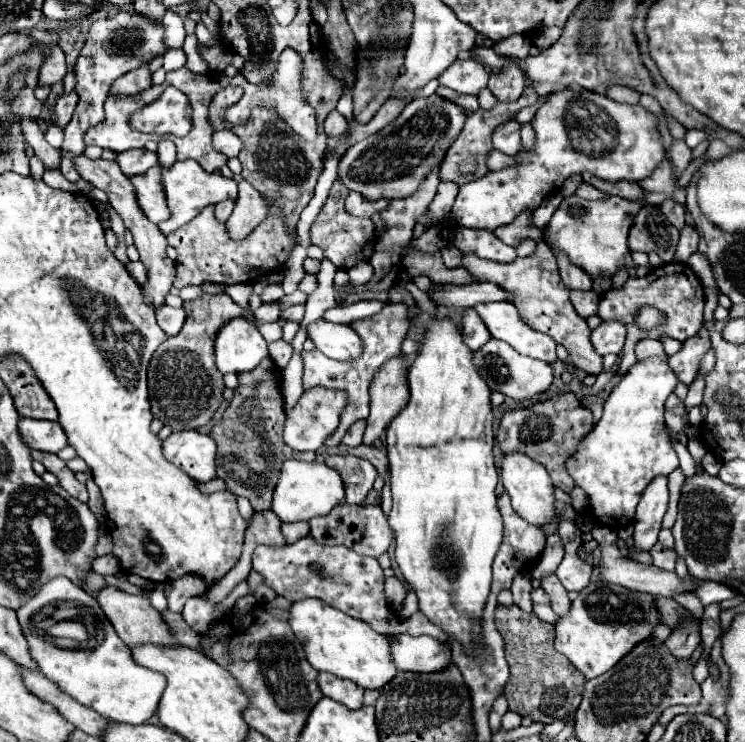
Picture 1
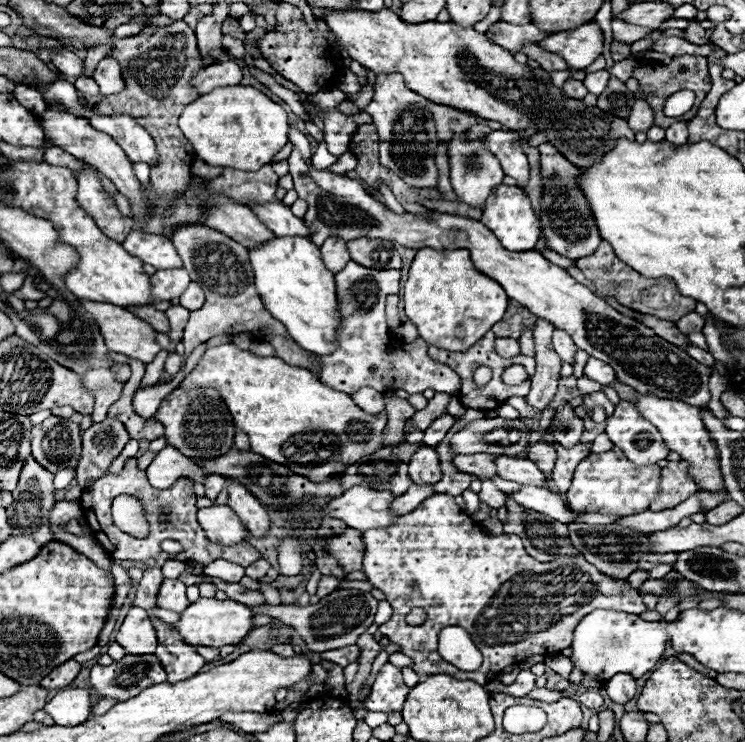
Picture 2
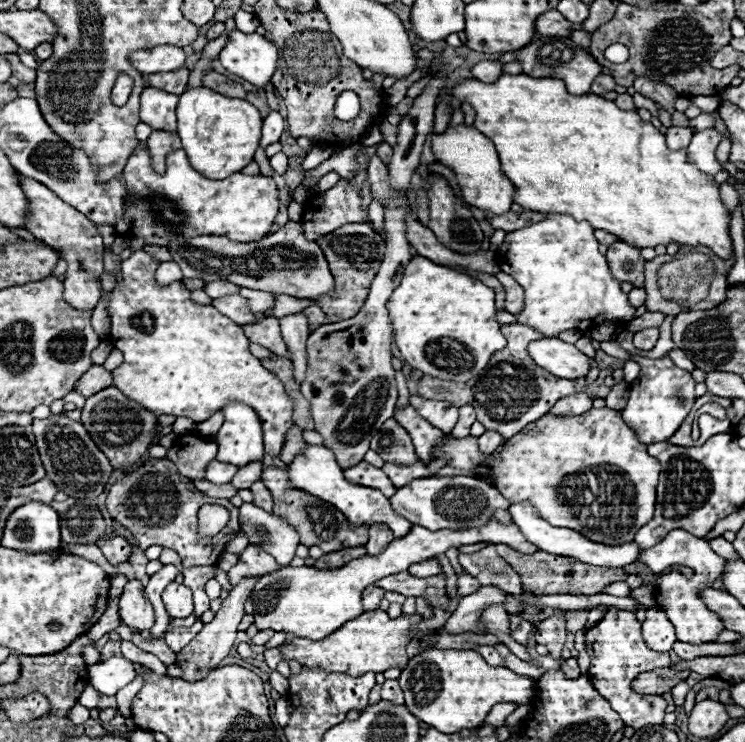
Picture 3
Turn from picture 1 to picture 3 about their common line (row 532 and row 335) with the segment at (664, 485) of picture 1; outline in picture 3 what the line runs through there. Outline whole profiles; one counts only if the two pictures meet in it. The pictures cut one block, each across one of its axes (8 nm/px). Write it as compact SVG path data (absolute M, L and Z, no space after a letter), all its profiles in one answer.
M646 328L646 330L640 330L634 334L634 346L644 352L652 350L656 340L658 340L658 328Z

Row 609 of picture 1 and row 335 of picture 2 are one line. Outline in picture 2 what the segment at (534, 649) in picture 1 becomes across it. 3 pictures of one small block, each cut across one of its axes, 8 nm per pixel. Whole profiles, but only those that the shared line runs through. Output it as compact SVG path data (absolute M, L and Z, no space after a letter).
M510 302L504 318L498 324L494 324L492 332L498 338L516 338L518 340L522 328L526 328L526 326L532 328L534 326L534 320L536 320L536 316L532 312L528 312L522 304Z

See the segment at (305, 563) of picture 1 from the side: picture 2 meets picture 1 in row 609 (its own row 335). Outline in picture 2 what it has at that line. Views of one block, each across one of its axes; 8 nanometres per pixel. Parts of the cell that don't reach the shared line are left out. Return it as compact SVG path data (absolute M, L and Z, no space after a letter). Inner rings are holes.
M348 262L344 270L334 274L336 298L342 324L338 326L336 350L326 356L312 354L320 364L320 382L326 386L354 394L362 386L370 386L378 392L384 390L406 390L408 394L418 394L428 388L442 394L458 394L460 376L446 368L446 364L436 364L426 356L428 344L416 338L407 346L407 352L396 352L400 346L392 342L392 336L384 318L384 300L388 294L398 294L400 270L372 270L360 264ZM410 376L410 378L408 378Z

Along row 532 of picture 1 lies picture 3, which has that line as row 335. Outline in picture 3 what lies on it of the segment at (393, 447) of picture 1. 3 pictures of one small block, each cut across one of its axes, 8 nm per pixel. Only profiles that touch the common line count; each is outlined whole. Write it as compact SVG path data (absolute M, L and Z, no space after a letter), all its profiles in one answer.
M416 256L410 260L402 276L402 282L394 290L388 306L398 350L404 356L404 360L422 374L432 374L442 380L466 382L488 364L490 356L496 350L502 350L506 346L506 338L500 334L500 324L496 322L494 290L468 274L450 270L446 266L438 266L428 258Z

